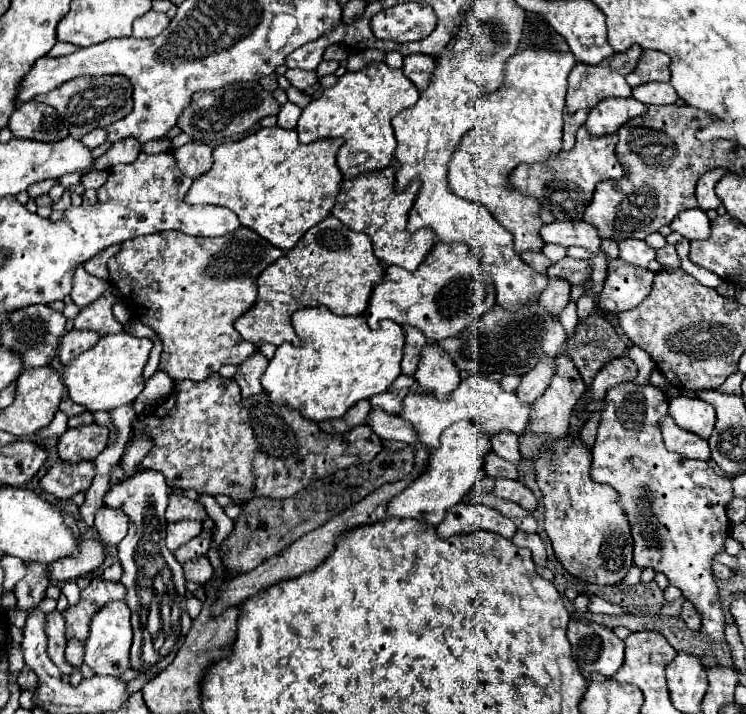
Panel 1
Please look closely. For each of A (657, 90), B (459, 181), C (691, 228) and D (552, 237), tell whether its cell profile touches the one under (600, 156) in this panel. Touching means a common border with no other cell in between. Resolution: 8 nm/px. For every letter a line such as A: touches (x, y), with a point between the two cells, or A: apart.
A: apart
B: touches (519, 190)
C: apart
D: touches (569, 221)

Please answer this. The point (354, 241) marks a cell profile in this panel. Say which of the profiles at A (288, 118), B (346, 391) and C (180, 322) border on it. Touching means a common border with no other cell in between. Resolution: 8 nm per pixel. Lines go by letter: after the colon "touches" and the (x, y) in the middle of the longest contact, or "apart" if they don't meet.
A: apart
B: touches (307, 306)
C: touches (253, 304)

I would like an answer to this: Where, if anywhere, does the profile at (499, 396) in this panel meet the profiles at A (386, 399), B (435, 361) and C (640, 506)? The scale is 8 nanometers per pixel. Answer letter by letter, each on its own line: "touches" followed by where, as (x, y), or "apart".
A: touches (401, 403)
B: touches (441, 398)
C: apart

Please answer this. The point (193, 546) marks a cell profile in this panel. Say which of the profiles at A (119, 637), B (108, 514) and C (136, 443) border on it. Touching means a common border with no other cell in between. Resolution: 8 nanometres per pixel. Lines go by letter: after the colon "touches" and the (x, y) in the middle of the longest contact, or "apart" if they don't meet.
A: apart
B: apart
C: touches (177, 559)

